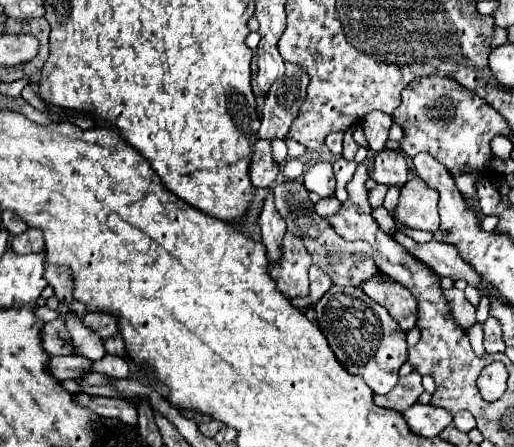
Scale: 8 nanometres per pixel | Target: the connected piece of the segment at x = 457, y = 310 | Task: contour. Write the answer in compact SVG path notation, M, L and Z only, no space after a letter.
M450 288L450 290L444 290L444 298L450 306L450 316L452 320L456 320L456 324L468 332L474 322L476 322L476 308L464 298L464 292L462 290L456 290L456 288Z

